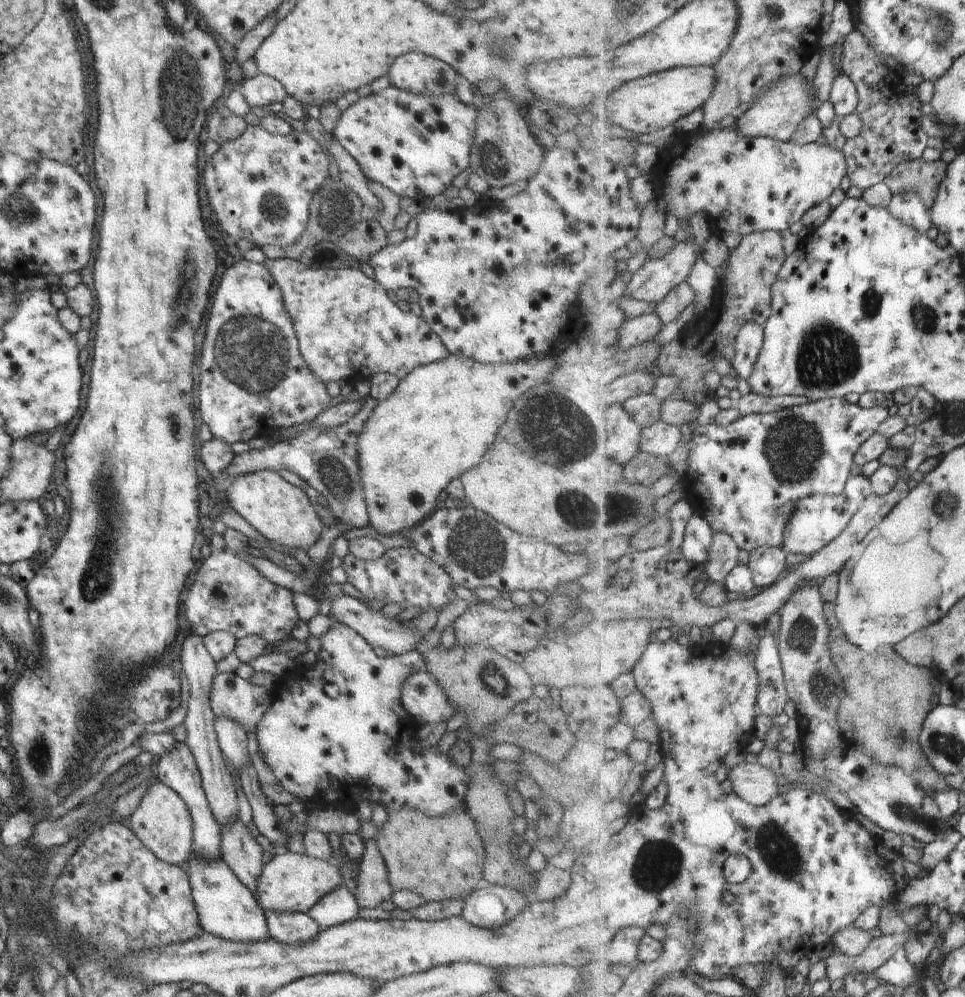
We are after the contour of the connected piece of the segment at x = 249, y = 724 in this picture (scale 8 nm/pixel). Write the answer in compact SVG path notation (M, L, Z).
M218 673L210 690L210 709L216 718L230 718L242 730L256 735L258 722L272 705L273 694L247 682L238 673Z

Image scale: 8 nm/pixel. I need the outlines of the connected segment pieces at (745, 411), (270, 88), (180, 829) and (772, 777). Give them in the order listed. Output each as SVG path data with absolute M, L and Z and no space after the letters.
M750 392L741 397L737 407L745 417L753 414L768 414L781 411L782 409L794 408L807 405L812 402L807 396L786 395L781 397L767 397L758 393Z
M259 75L243 81L240 92L250 107L268 108L270 104L284 102L287 93L282 84L270 76Z
M152 781L138 808L127 819L129 830L152 852L167 864L183 867L192 854L193 822L184 800L166 784Z
M741 762L729 772L734 792L745 801L764 806L779 794L776 773L767 769L762 763Z

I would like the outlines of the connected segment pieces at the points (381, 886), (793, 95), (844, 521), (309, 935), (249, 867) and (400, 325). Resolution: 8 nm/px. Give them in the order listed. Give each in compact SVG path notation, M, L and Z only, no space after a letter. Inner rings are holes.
M374 839L364 841L365 848L359 862L360 872L357 880L356 900L359 908L376 908L390 900L393 894L388 880L387 868L380 856Z
M802 76L790 77L773 85L757 103L744 113L736 122L736 128L742 133L751 137L772 137L776 140L790 141L801 128L801 124L816 113L817 109L812 108L814 98L816 98L813 82Z
M856 475L851 476L848 486L841 495L815 493L800 499L797 502L793 518L789 520L784 550L788 553L803 553L810 556L810 554L816 554L822 548L826 548L830 542L834 542L848 528L852 518L857 515L858 510L862 508L872 493L873 486L870 477Z
M267 912L269 937L280 944L302 944L314 940L322 928L307 913Z
M240 818L230 820L230 824L220 830L220 838L221 860L252 895L256 894L256 882L265 866L261 844Z
M266 259L264 268L270 272L275 284L278 284L284 302L284 308L292 320L294 332L308 368L324 382L337 382L348 375L356 382L371 375L384 373L396 379L404 379L412 370L434 362L446 360L450 354L442 345L438 336L420 316L411 312L402 312L387 296L387 290L375 279L370 279L354 268L314 269L308 268L300 259Z

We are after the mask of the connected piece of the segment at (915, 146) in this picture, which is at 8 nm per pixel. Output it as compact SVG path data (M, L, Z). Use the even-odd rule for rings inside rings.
M857 28L848 36L843 47L842 61L840 68L855 83L859 90L860 104L857 108L857 114L865 122L863 131L853 139L847 142L843 148L849 161L849 178L851 184L861 188L863 191L876 186L878 183L888 180L889 176L896 172L897 168L906 161L921 159L928 148L930 135L923 129L922 104L918 94L917 86L908 85L903 80L904 73L888 70L884 64L884 59L888 55L876 52L868 42L868 38Z

